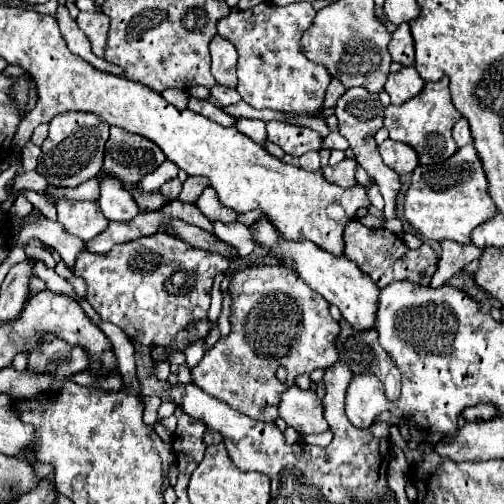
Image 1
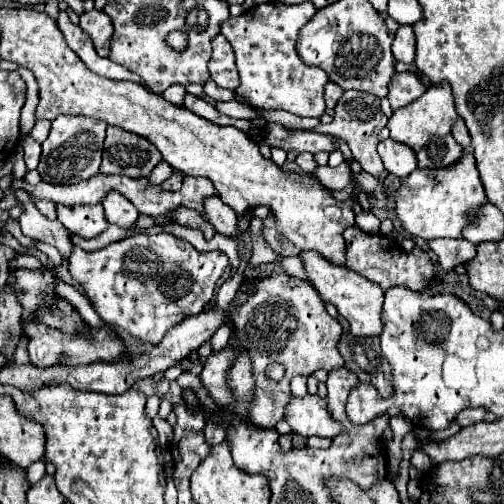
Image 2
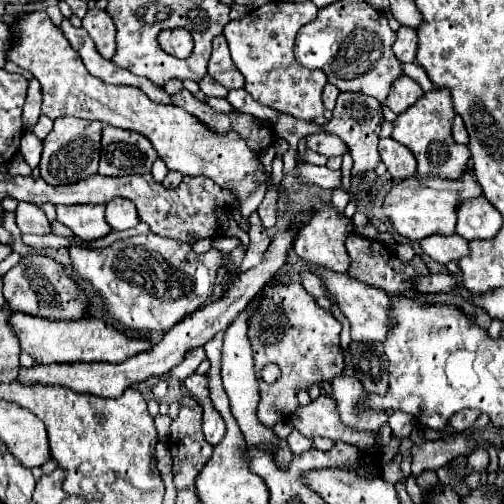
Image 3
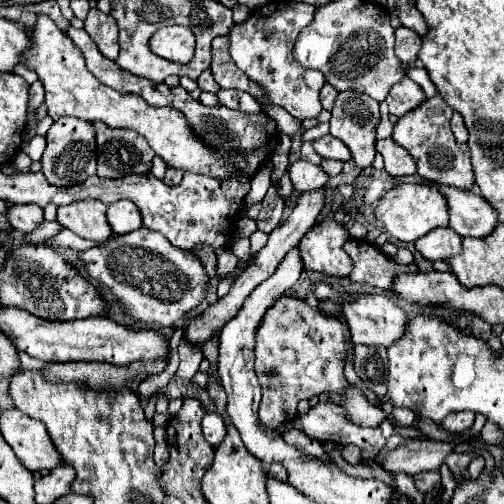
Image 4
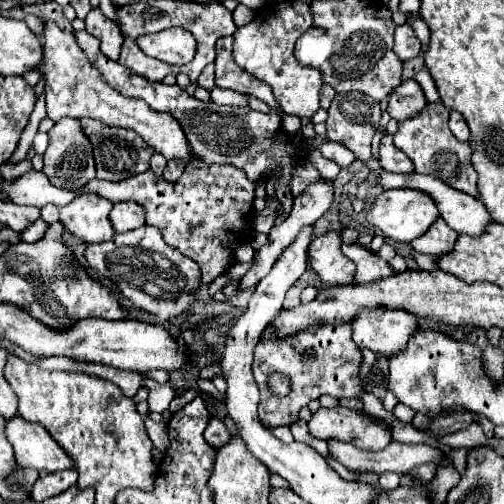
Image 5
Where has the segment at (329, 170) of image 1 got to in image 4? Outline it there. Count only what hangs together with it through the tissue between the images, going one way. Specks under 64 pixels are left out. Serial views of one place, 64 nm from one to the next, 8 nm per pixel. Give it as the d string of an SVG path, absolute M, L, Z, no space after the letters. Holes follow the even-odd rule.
M296 160L290 164L290 180L296 190L308 192L308 190L326 188L330 176L322 170L322 166L316 166L304 160Z

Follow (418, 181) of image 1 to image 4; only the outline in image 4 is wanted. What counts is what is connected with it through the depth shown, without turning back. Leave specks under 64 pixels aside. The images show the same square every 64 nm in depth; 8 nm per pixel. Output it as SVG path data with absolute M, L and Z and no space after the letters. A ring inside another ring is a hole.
M414 182L414 184L398 184L390 188L378 202L374 210L376 218L384 224L384 228L398 238L400 242L414 242L422 236L426 236L434 228L448 228L448 200L440 192L438 184L426 184L426 182Z

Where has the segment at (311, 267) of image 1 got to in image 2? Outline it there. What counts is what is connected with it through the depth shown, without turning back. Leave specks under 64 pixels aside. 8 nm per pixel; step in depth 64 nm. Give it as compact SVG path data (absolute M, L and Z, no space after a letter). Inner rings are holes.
M300 252L300 260L304 264L306 276L310 284L320 292L324 302L332 302L340 316L344 316L350 324L350 330L354 336L378 336L382 328L380 312L382 312L382 300L384 300L384 290L380 290L372 280L360 276L358 272L352 272L346 266L332 264L318 252Z

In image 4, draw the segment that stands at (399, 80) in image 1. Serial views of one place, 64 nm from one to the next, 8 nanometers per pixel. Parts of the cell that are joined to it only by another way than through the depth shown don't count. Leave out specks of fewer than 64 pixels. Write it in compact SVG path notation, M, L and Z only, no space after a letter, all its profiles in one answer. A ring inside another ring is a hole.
M404 76L400 80L400 84L396 84L390 90L390 94L386 98L388 108L390 108L390 114L394 114L398 118L404 116L406 112L410 112L412 108L416 108L422 100L426 100L422 88L416 82L412 82L408 76Z

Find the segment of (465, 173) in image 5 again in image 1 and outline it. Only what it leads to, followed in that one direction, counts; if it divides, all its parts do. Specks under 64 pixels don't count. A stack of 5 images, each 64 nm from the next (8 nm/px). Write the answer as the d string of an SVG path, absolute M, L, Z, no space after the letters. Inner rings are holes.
M442 78L438 82L426 82L424 90L414 96L412 100L406 100L404 104L390 104L384 108L384 128L388 128L390 138L398 140L398 142L406 142L410 144L418 156L420 156L420 164L438 164L440 160L446 160L448 156L452 156L452 152L456 152L456 142L452 140L452 126L460 120L460 112L454 108L452 100L450 100L450 92L448 92L448 80Z

